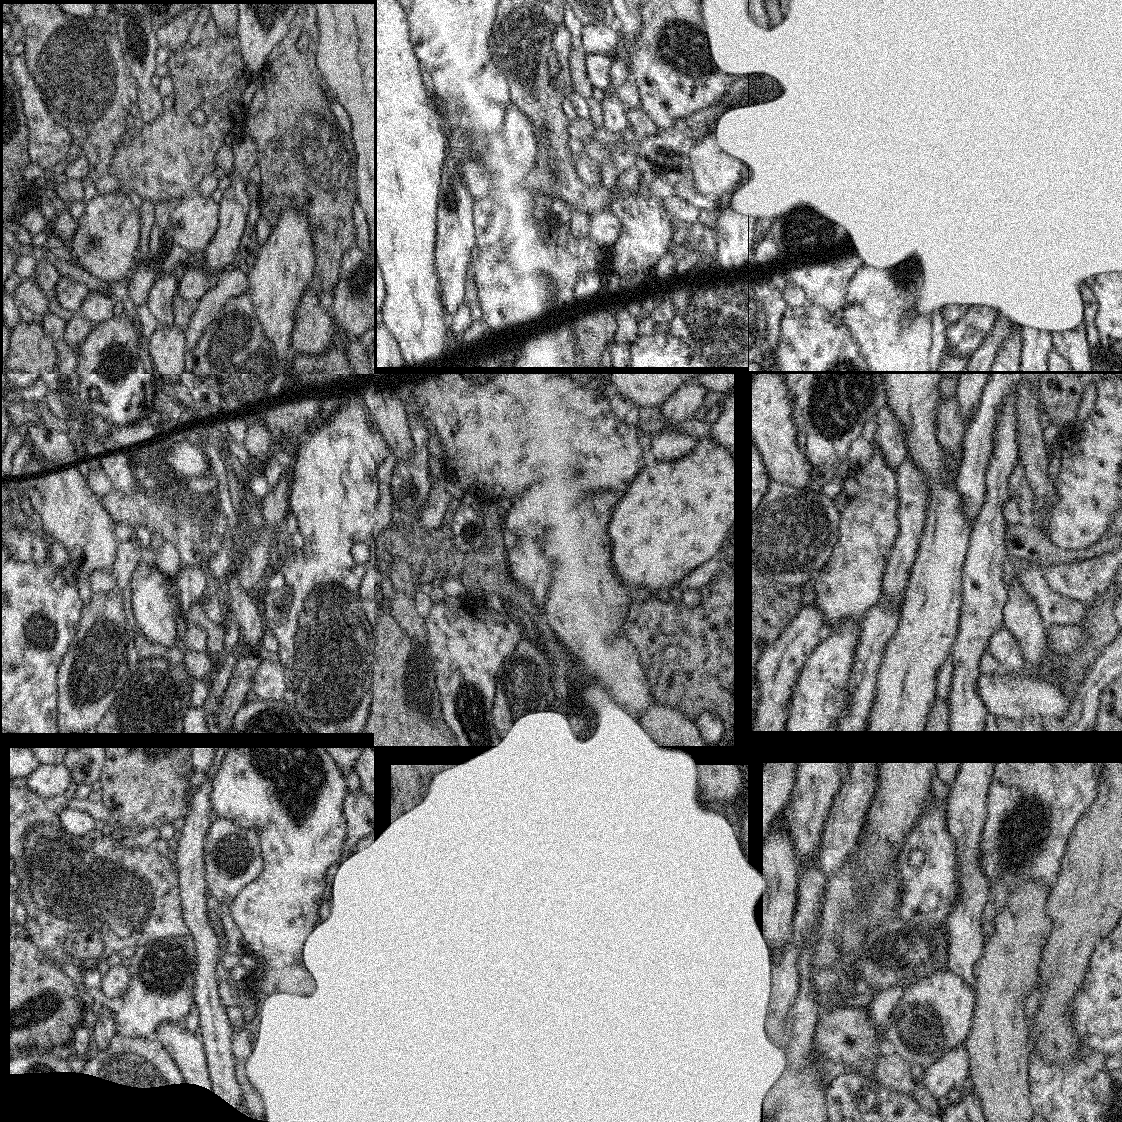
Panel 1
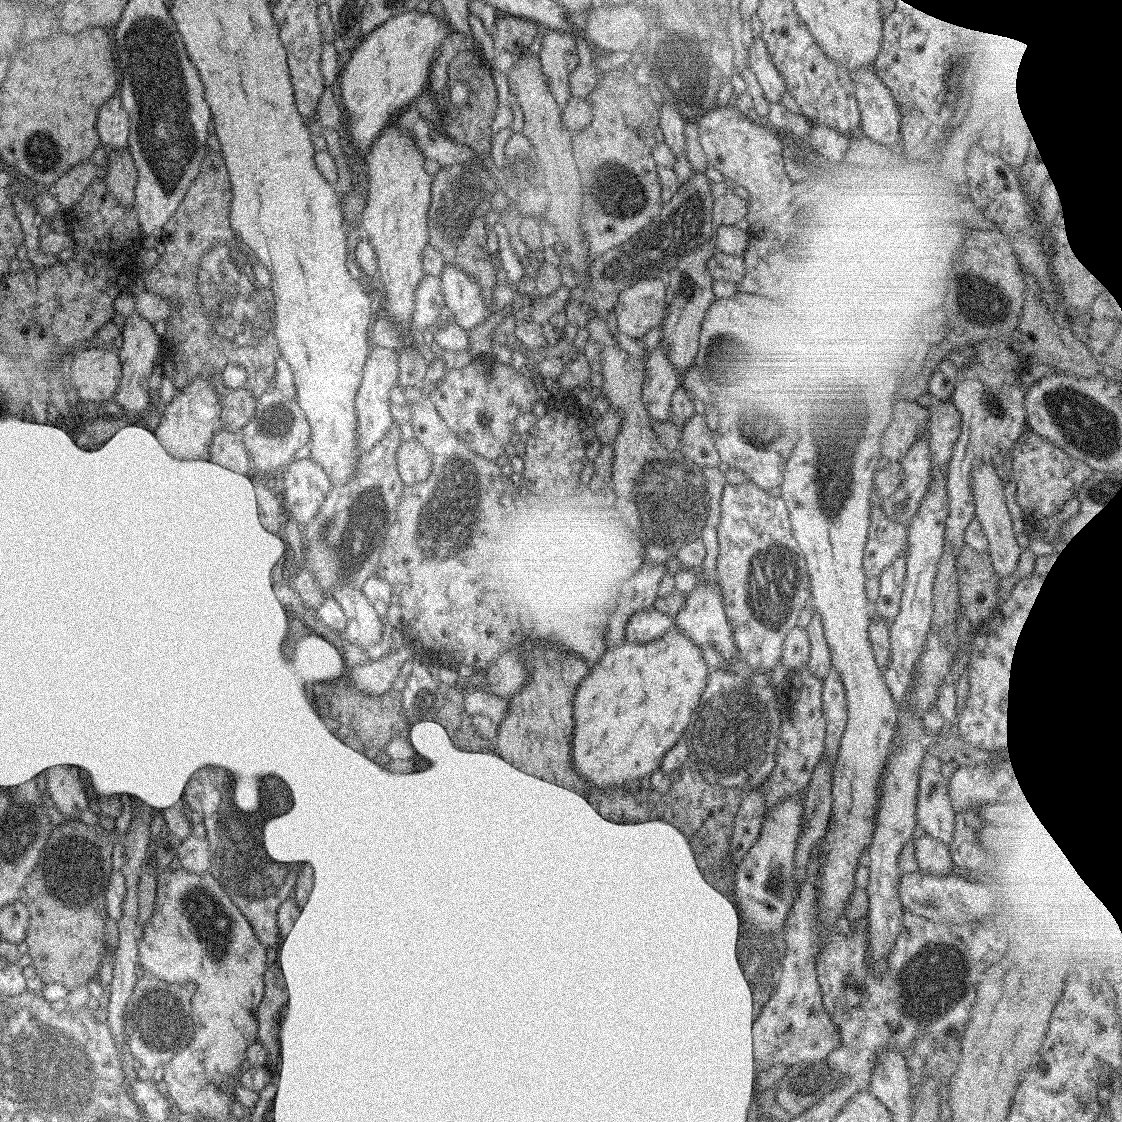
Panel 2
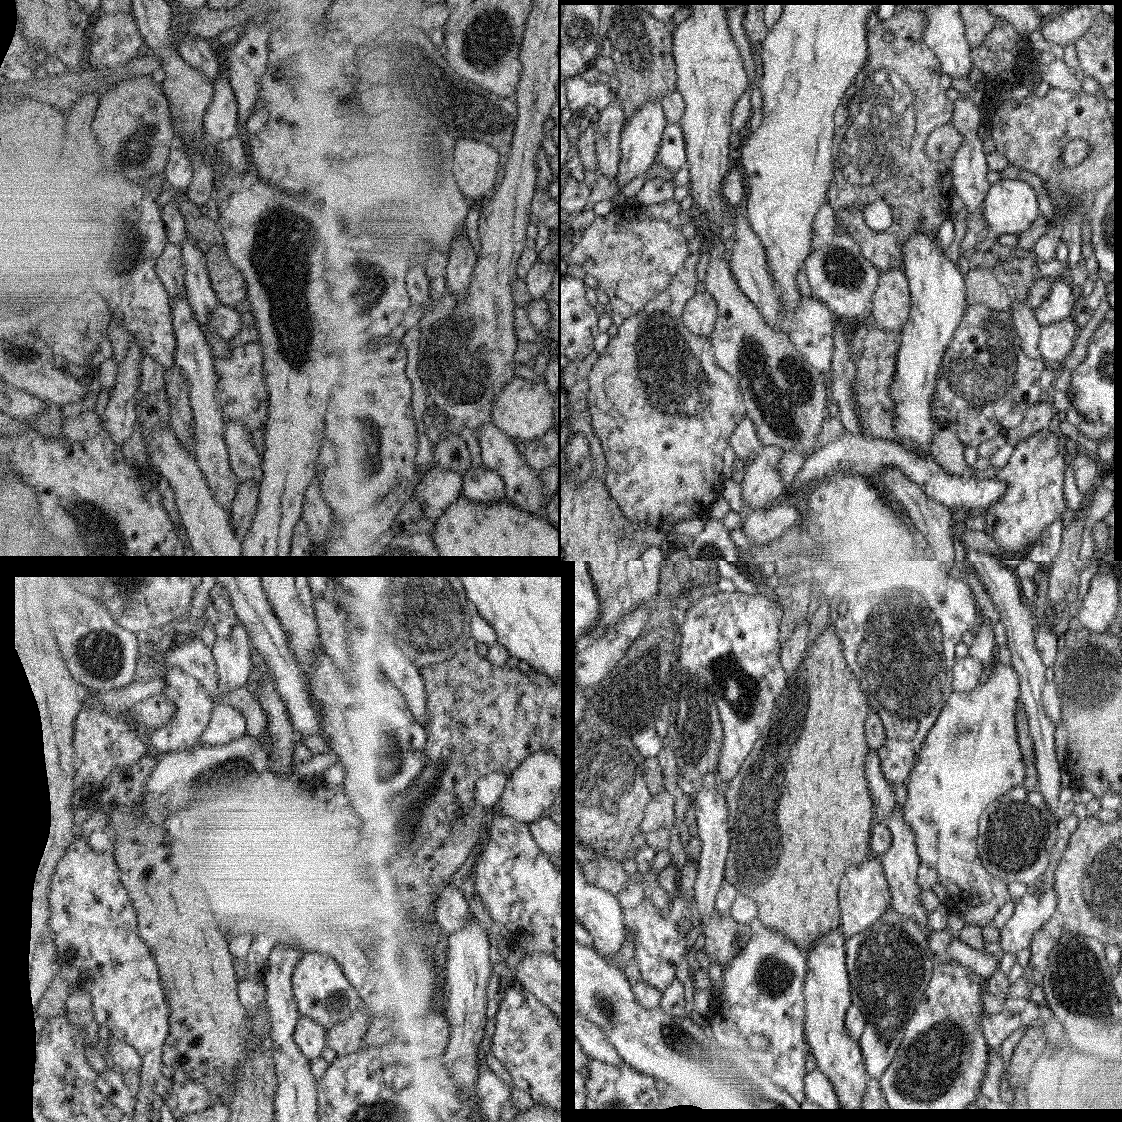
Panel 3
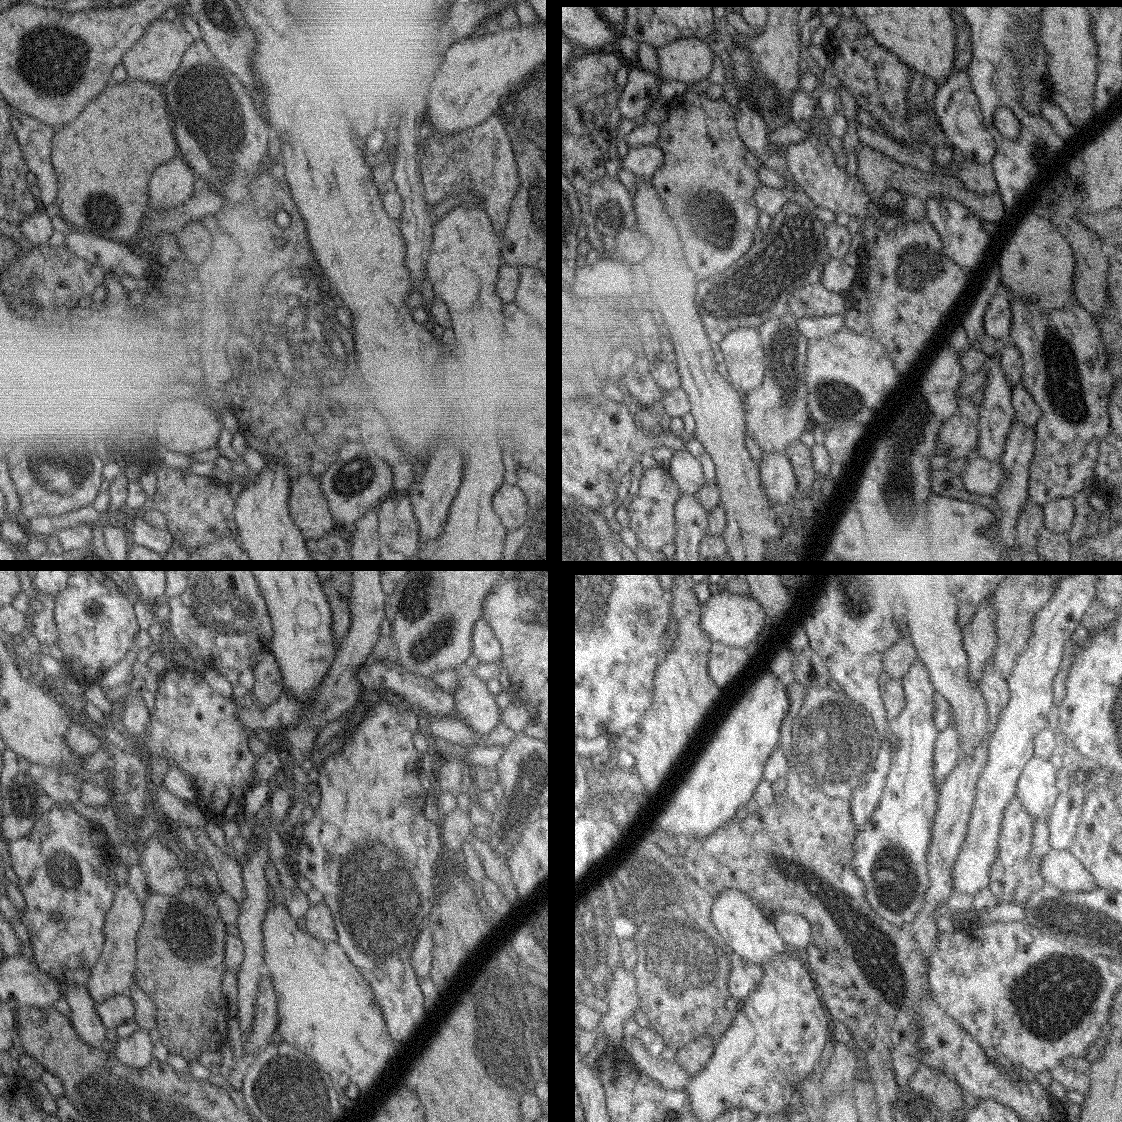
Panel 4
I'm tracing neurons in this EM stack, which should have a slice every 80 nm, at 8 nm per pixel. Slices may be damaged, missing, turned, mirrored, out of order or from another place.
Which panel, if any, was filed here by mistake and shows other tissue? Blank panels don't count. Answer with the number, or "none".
none

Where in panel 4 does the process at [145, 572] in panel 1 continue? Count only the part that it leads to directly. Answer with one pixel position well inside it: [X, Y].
[164, 872]

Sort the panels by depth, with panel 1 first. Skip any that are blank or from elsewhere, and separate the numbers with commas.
1, 2, 3, 4

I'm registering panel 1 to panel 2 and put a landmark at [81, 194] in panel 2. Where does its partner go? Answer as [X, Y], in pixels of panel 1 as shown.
[190, 37]

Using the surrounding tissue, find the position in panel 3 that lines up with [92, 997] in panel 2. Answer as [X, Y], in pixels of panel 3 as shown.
[1079, 810]

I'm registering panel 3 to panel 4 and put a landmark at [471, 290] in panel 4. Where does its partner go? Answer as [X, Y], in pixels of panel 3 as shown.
[708, 100]

